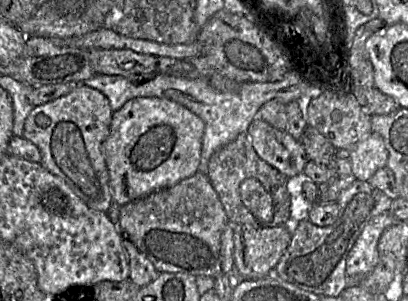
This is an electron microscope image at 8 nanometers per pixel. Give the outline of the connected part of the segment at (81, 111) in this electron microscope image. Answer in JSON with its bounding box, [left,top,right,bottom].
[23,84,113,212]

